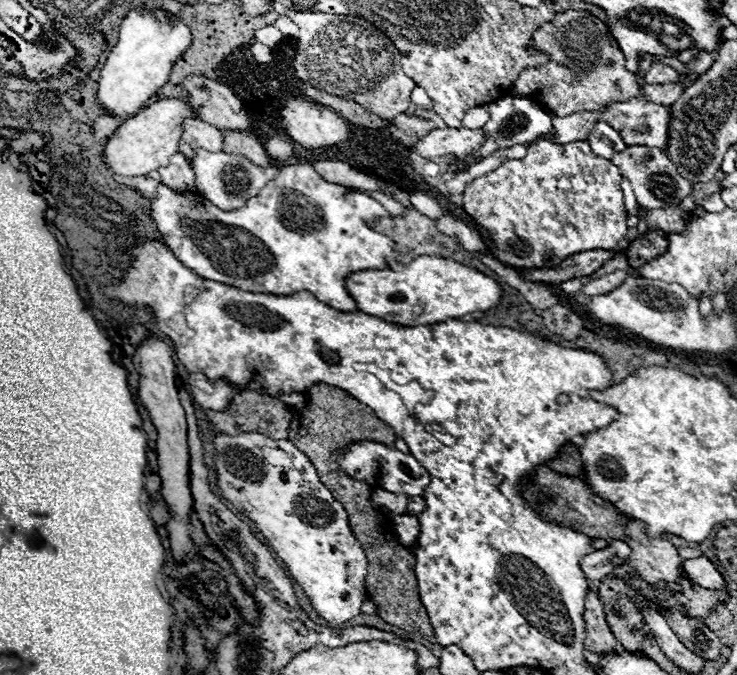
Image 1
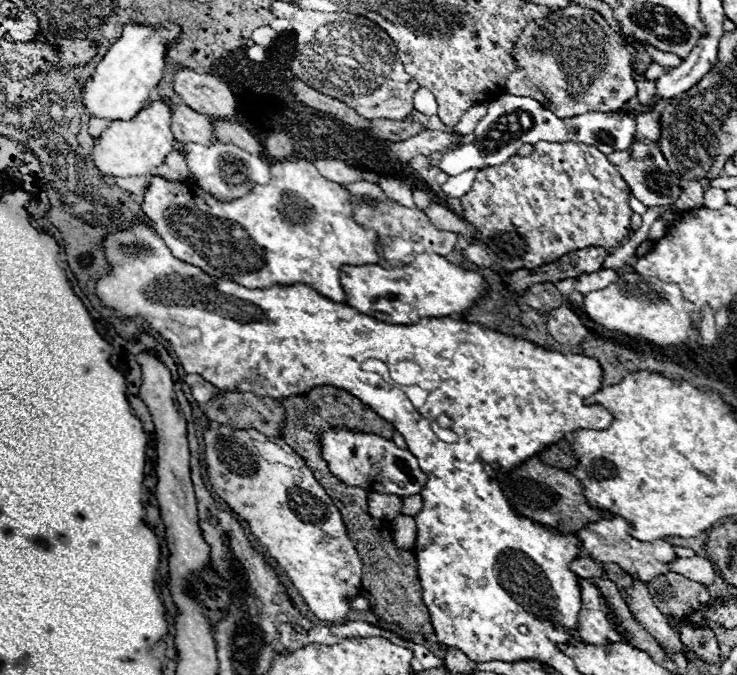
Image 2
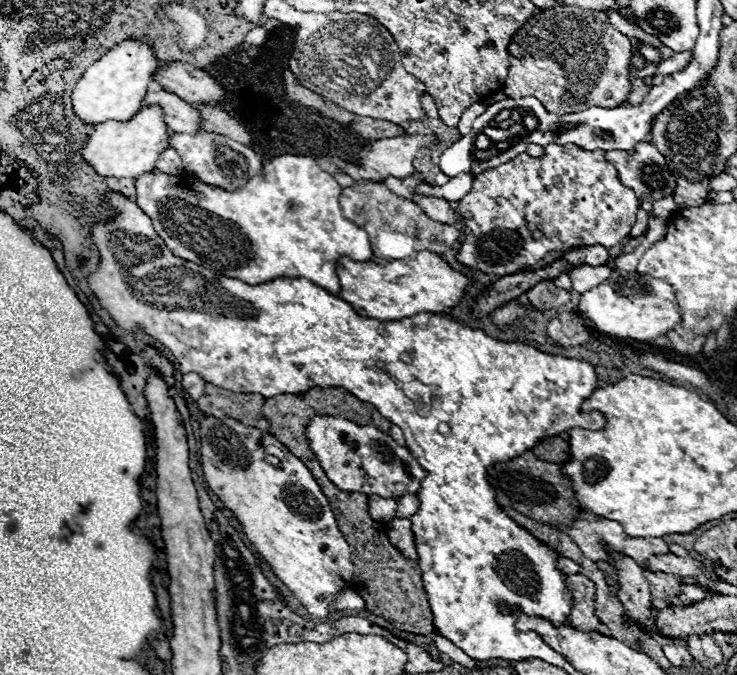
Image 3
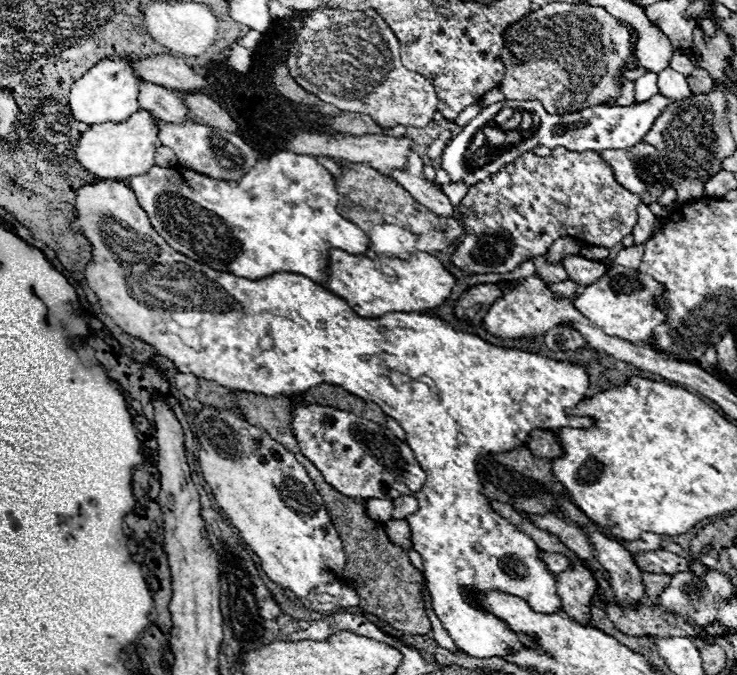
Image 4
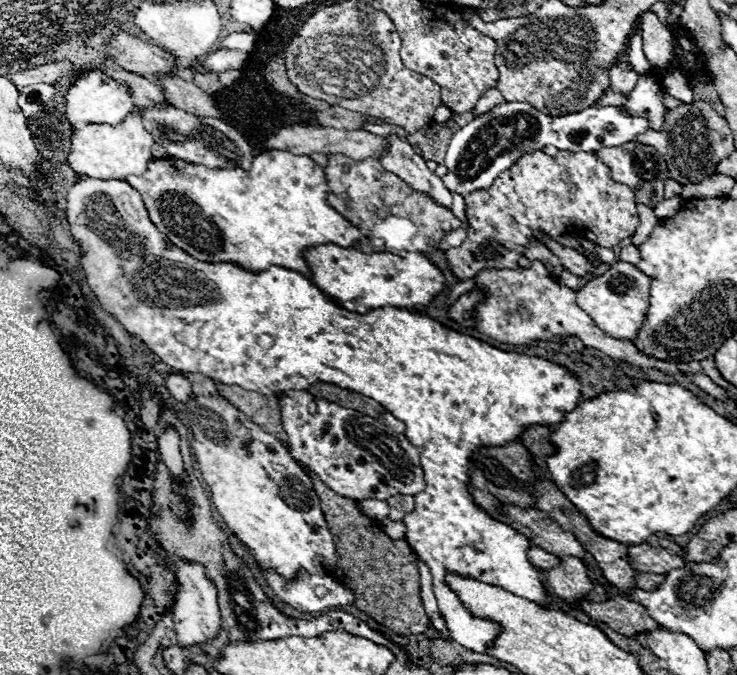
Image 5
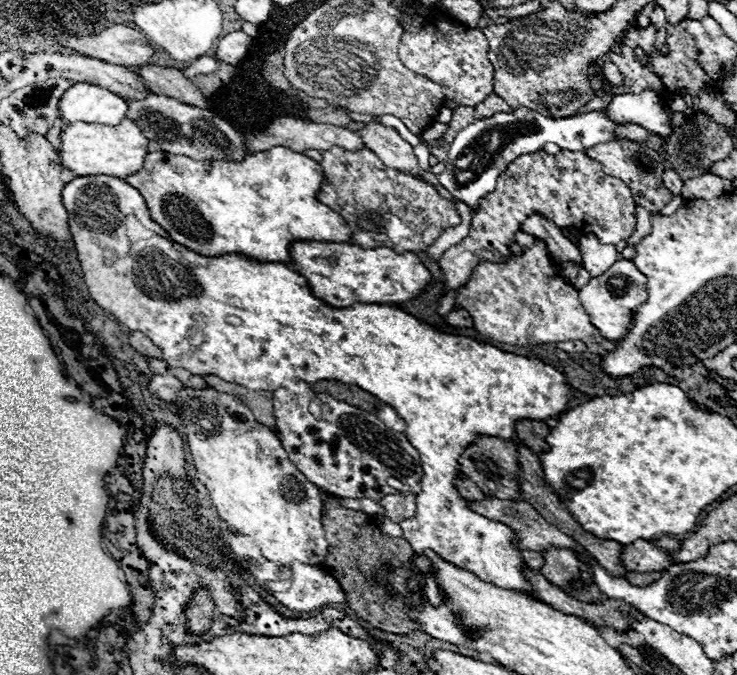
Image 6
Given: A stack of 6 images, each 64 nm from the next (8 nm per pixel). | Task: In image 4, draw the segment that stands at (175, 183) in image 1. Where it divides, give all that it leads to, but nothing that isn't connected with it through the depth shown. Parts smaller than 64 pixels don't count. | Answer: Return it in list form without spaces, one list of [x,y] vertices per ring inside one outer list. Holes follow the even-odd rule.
[[[158,146],[154,156],[156,156],[156,164],[158,164],[158,166],[174,166],[174,164],[178,164],[178,158],[176,158],[174,152],[172,152],[170,148],[166,148],[166,146]]]

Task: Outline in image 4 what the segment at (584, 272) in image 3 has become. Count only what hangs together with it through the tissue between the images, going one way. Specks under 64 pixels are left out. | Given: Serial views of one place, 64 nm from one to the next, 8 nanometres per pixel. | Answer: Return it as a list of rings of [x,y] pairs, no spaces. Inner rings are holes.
[[[568,254],[562,258],[562,266],[566,268],[568,276],[578,282],[580,286],[588,286],[588,284],[594,284],[598,278],[604,276],[604,264],[598,264],[598,262],[592,262],[592,260],[582,260],[580,256],[576,254]]]

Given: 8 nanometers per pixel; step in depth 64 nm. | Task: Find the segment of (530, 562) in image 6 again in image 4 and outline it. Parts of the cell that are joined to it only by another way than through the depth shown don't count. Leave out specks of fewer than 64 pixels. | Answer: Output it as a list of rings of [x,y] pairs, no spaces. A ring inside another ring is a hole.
[[[540,550],[540,554],[538,556],[542,556],[542,562],[556,574],[556,572],[562,572],[562,570],[566,570],[568,568],[568,558],[566,556],[562,556],[562,554],[556,554],[556,552],[544,552],[544,550]]]

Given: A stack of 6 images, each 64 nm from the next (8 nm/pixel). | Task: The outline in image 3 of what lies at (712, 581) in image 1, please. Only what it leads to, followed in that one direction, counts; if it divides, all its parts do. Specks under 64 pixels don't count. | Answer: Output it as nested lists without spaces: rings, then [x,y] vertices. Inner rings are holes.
[[[654,554],[648,558],[646,566],[652,572],[664,572],[664,574],[674,574],[674,576],[692,576],[696,578],[702,570],[704,564],[694,560],[694,558],[680,558],[676,554]]]

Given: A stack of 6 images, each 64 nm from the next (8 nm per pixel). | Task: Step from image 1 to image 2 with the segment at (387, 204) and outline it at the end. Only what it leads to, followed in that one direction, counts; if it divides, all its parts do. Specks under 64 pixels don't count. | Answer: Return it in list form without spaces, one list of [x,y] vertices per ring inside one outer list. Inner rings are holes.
[[[366,181],[345,184],[344,187],[352,194],[370,196],[377,201],[386,200],[387,196],[376,183]]]

